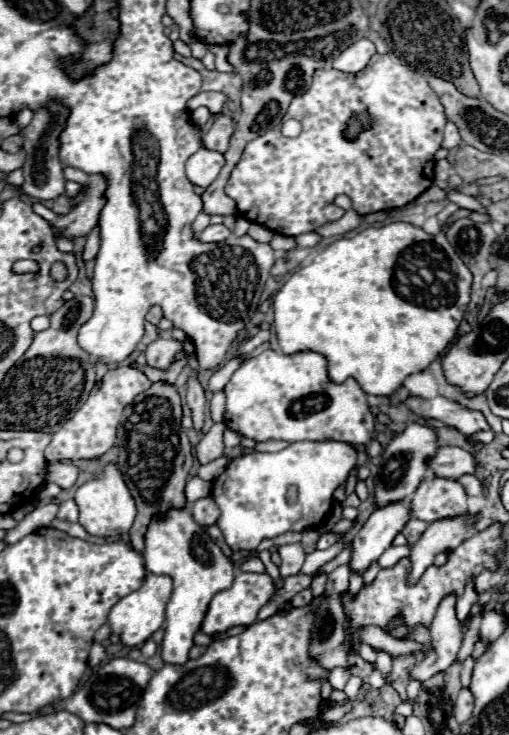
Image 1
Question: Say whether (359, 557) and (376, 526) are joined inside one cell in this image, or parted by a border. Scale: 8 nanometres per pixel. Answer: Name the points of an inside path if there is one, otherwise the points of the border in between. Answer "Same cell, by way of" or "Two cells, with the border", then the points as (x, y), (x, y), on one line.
Same cell, by way of (370, 542)

